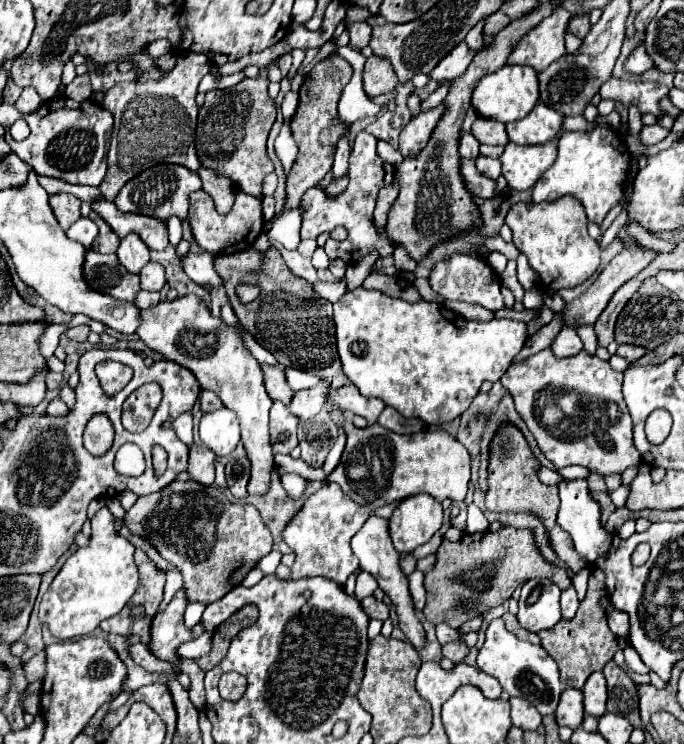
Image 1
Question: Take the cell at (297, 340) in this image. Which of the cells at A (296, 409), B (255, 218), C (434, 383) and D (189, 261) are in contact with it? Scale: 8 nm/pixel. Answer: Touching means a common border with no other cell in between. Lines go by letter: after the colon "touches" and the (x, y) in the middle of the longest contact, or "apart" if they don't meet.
A: touches (328, 384)
B: touches (234, 252)
C: touches (334, 328)
D: touches (217, 273)

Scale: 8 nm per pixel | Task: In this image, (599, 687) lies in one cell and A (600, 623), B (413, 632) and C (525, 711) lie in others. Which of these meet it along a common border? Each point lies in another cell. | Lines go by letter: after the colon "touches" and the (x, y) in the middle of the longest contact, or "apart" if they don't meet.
A: touches (588, 677)
B: apart
C: apart

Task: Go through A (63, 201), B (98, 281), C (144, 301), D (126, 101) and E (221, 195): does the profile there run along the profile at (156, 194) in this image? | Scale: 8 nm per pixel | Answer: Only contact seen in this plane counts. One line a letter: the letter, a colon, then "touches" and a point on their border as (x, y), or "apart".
A: apart
B: apart
C: apart
D: touches (151, 167)
E: touches (200, 179)

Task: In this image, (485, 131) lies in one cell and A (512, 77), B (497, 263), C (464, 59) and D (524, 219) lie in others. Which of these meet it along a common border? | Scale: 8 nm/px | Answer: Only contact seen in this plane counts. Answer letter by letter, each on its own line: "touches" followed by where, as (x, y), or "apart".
A: touches (492, 119)
B: apart
C: apart
D: apart

